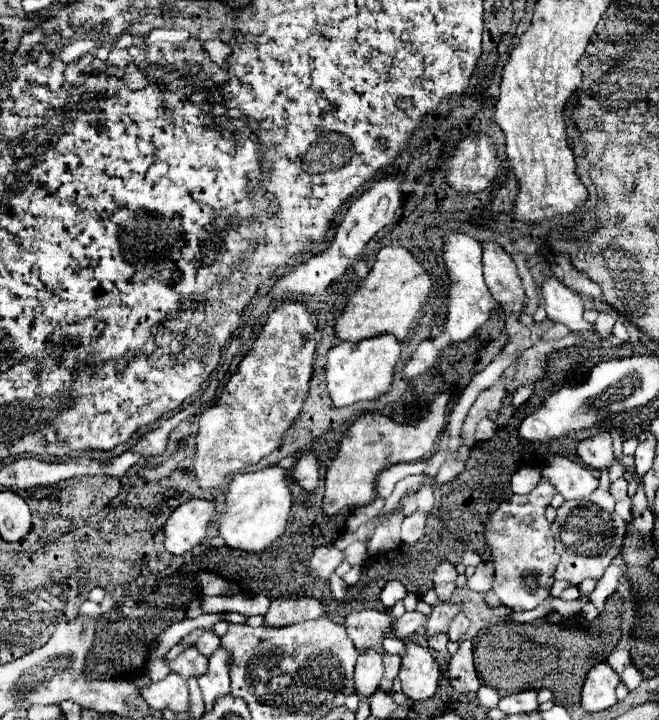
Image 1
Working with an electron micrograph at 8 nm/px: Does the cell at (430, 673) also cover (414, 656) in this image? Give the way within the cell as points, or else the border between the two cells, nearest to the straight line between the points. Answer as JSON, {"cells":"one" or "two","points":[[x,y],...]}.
{"cells":"one","points":[[421,677]]}

